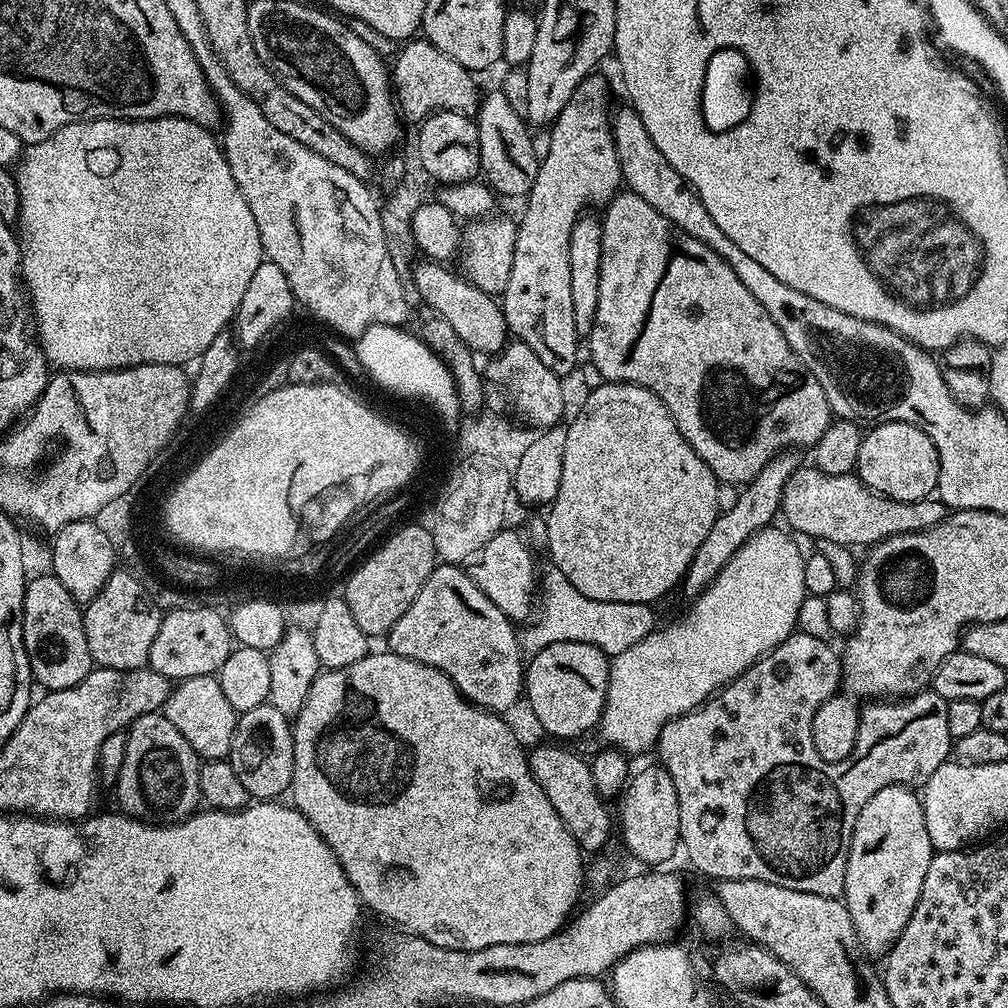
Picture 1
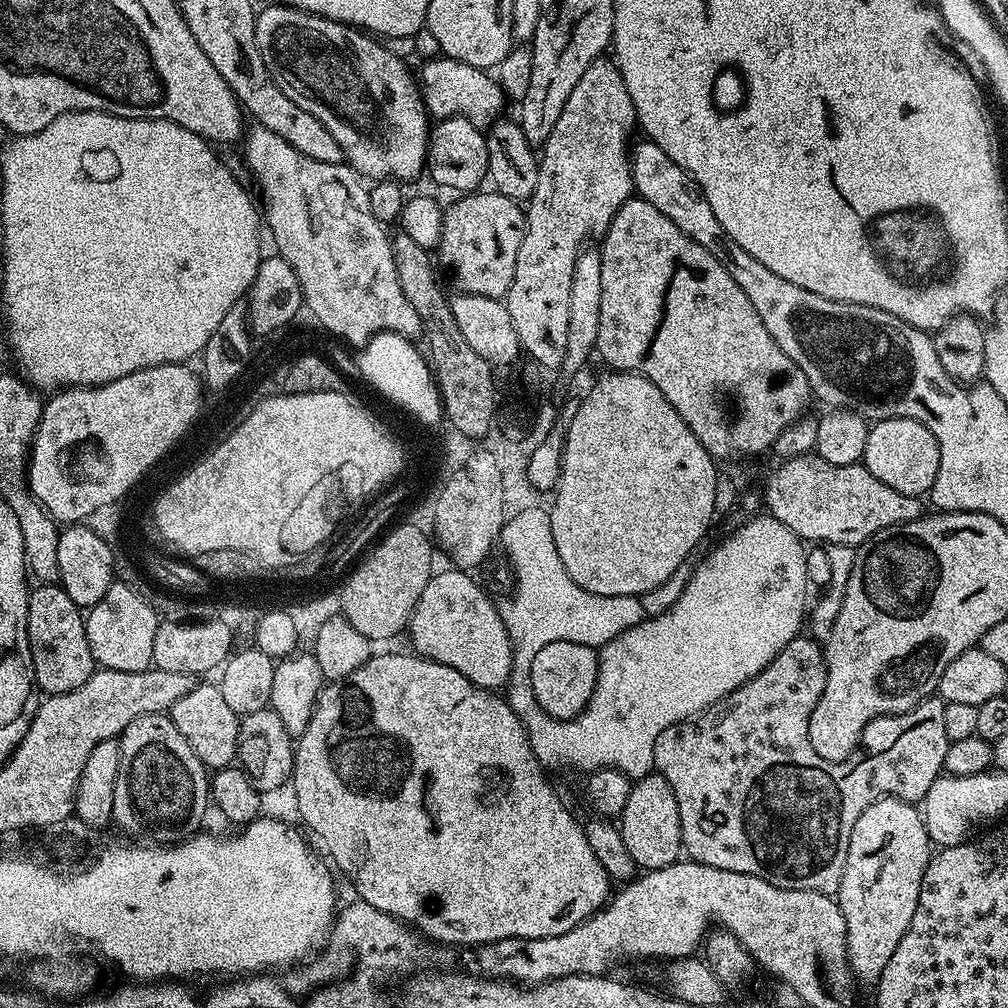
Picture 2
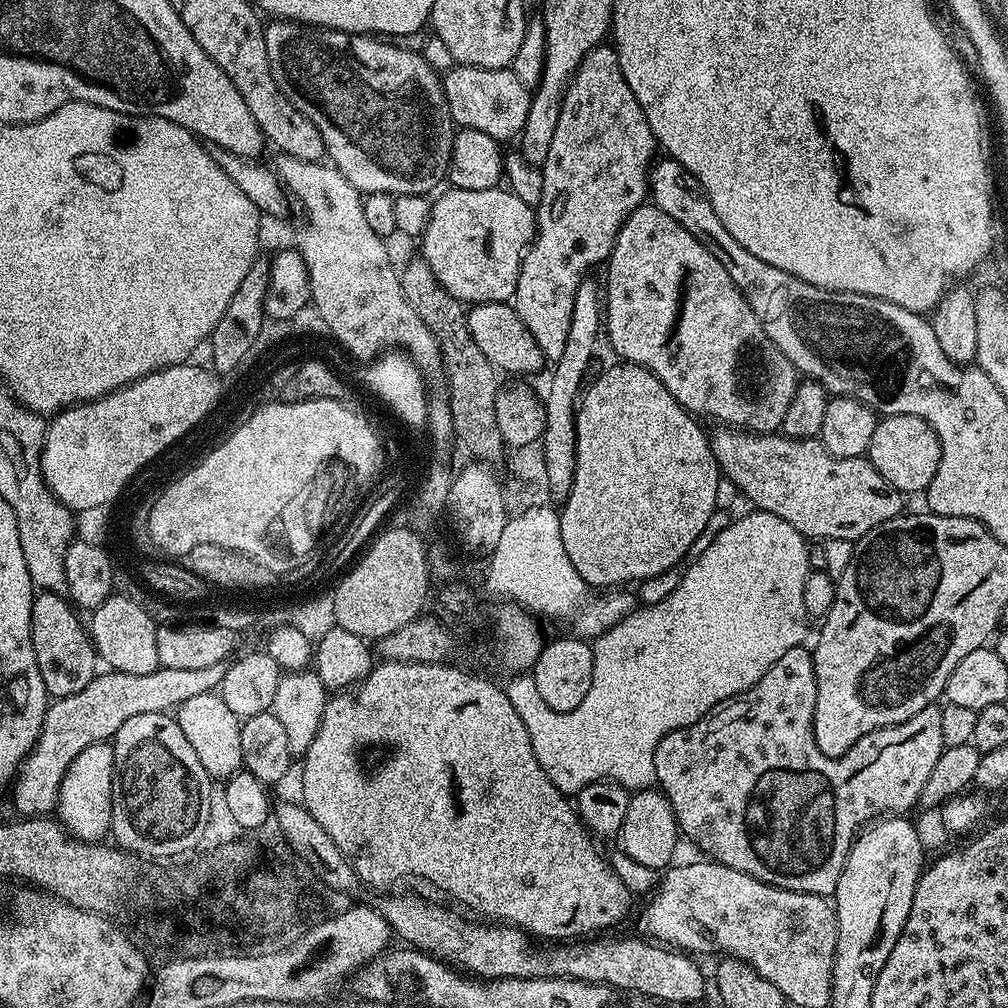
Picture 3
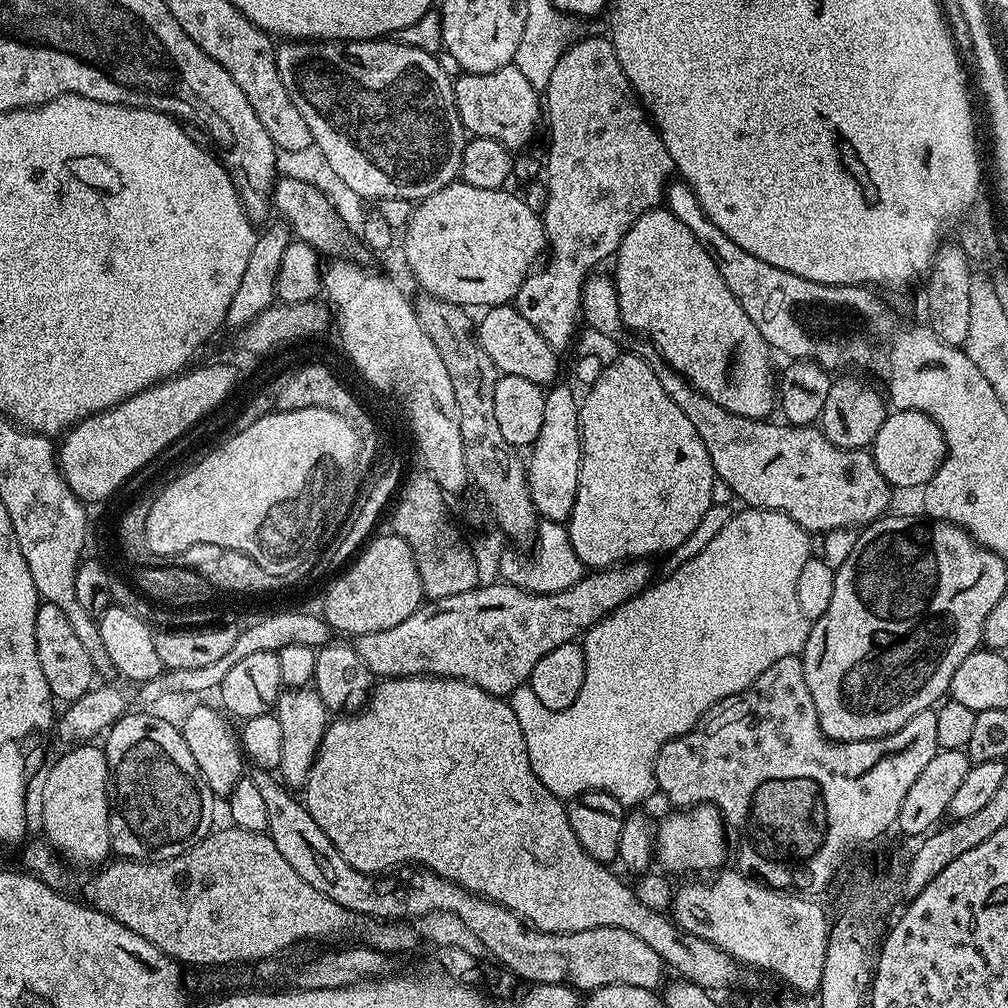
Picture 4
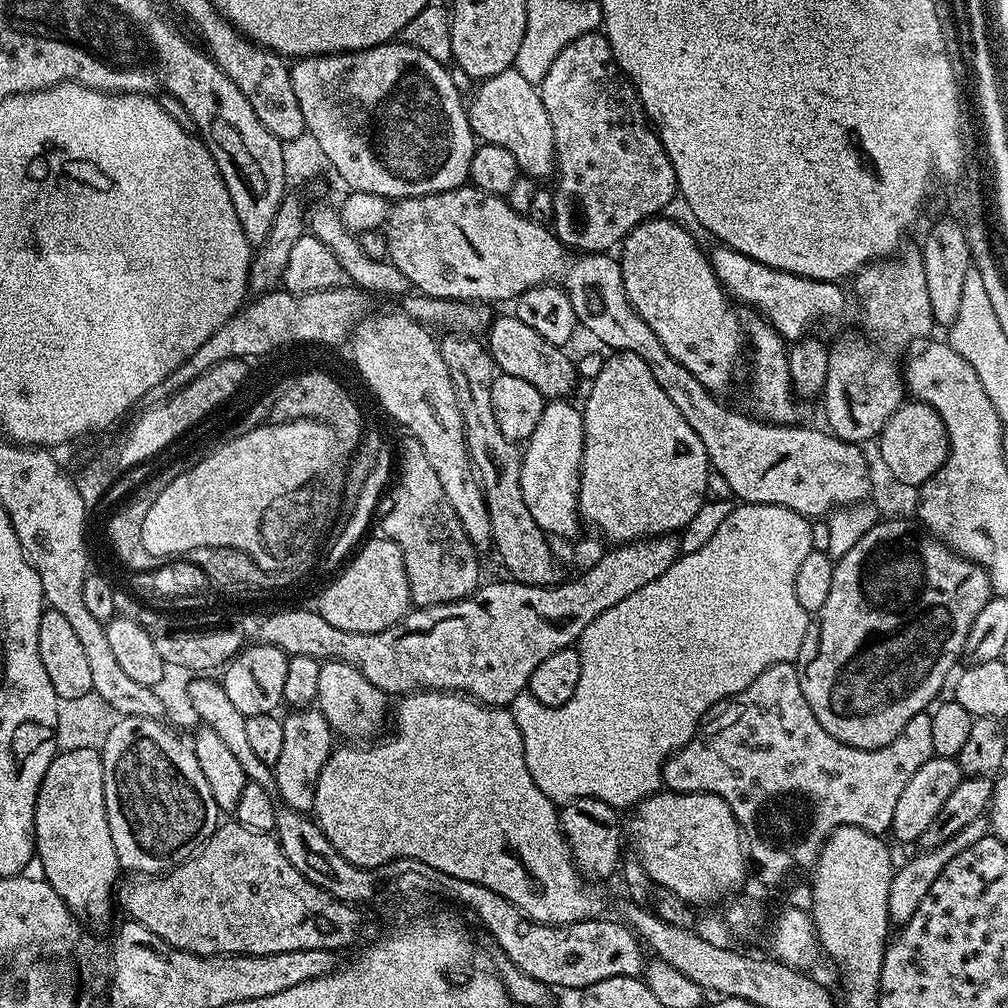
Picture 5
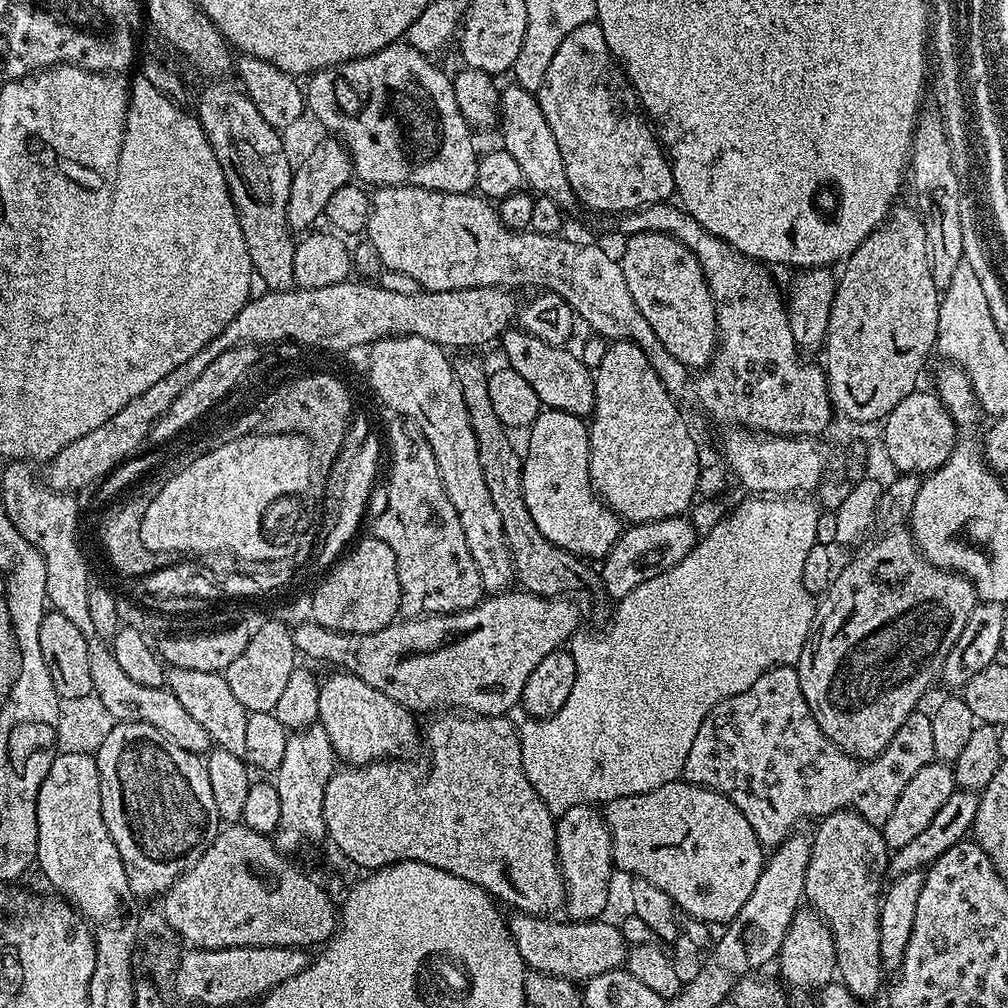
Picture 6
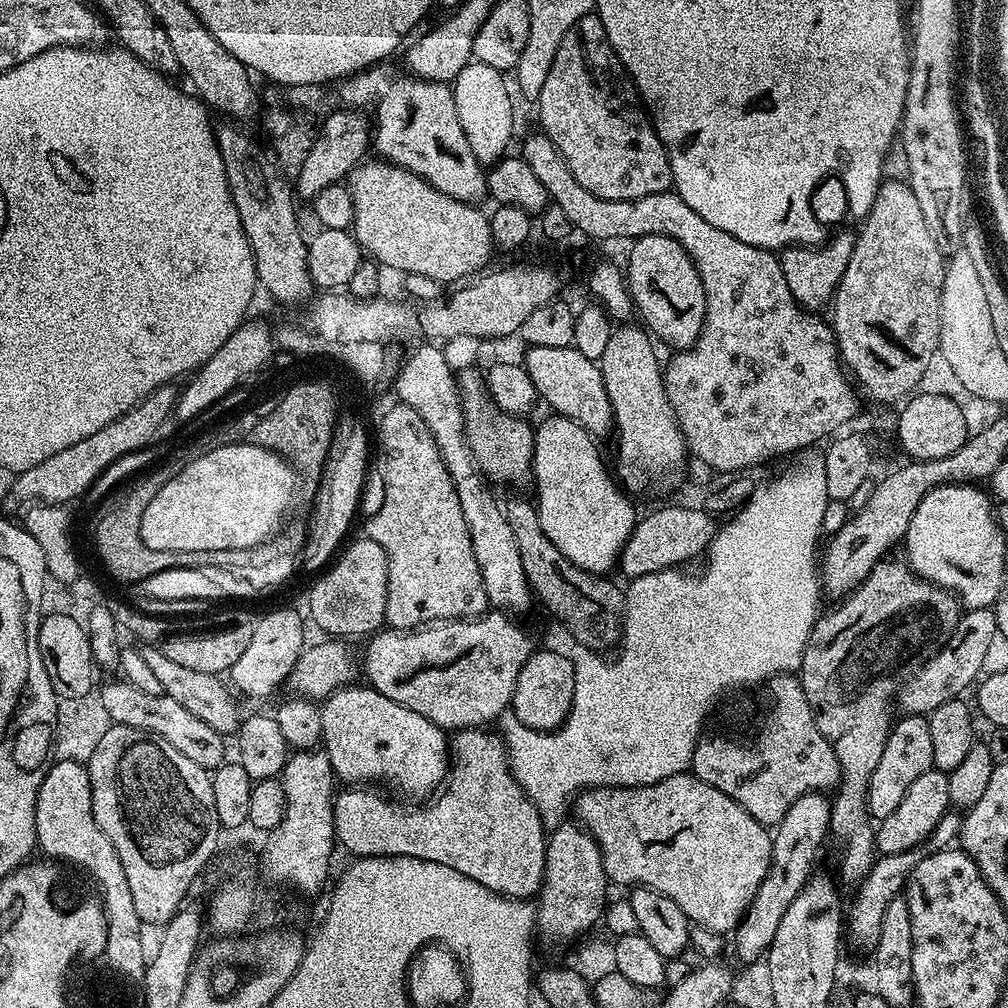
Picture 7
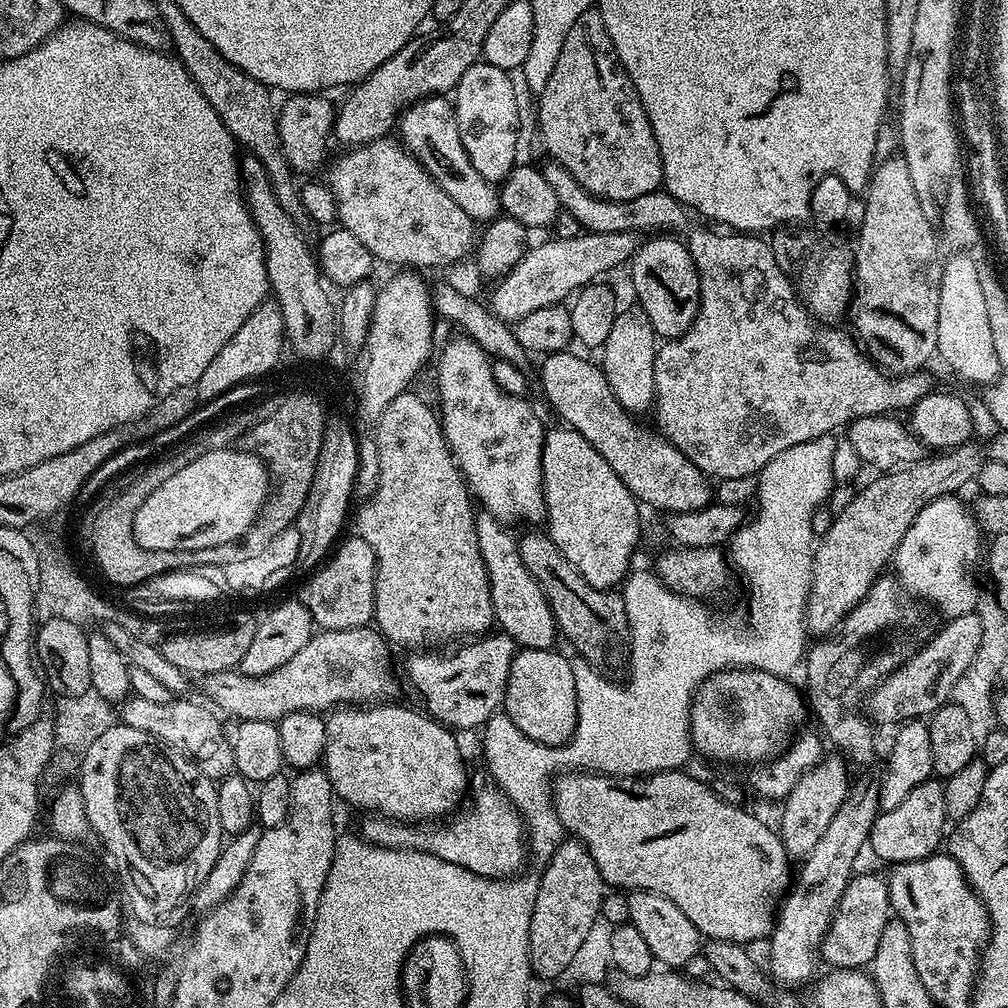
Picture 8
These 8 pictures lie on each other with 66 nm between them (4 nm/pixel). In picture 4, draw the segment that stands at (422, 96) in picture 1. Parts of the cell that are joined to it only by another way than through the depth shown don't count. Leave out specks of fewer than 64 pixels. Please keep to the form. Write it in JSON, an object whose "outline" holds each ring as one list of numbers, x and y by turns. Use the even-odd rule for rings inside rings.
{"outline":[[515,63,502,66,490,74,474,74,473,72,455,77,452,85,454,98,458,106,458,118,462,118,462,126,469,137,490,138,498,142,503,148,517,150,524,148,532,140,536,132,536,123,542,120,542,96,530,82,526,82,522,70,518,70]]}

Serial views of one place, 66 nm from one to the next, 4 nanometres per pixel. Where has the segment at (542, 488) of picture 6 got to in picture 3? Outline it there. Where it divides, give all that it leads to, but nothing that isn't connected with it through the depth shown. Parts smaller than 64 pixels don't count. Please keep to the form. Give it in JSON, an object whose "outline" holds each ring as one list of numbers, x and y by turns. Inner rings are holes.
{"outline":[[585,278,574,293,574,311,570,314,570,331,566,334,566,347,562,349,562,358,554,362,556,368,548,380,548,393,543,393,545,408,545,430,542,437,546,464,546,477,553,497,567,497,574,470,576,469,576,410,582,396,585,383,584,371,593,363,592,355,596,340,602,336,602,288]]}

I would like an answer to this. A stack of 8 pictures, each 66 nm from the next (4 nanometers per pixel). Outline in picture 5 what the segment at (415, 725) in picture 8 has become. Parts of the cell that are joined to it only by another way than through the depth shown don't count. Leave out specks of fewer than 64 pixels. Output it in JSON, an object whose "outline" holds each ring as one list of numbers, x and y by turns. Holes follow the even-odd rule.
{"outline":[[326,660,321,663,318,670,318,694,315,707,320,709,328,725,339,735,341,732,344,736,357,736,360,739,357,741,360,742,375,737,384,724,384,715,387,712,389,715,388,700,386,693,378,686,374,686,374,682,366,679,361,672,354,670,354,666,341,660]]}

